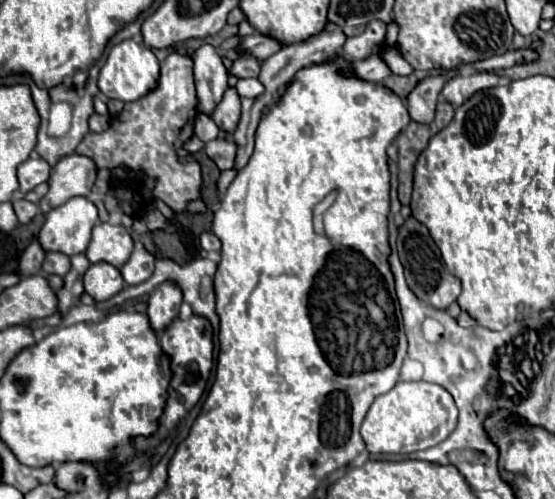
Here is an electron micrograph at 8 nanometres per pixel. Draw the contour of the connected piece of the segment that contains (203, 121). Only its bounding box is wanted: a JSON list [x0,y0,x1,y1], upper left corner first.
[195,112,219,142]

